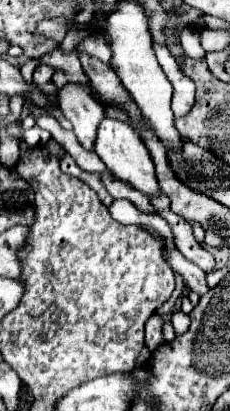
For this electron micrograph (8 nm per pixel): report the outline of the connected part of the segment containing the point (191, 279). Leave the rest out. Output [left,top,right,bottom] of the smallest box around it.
[168,248,210,296]

